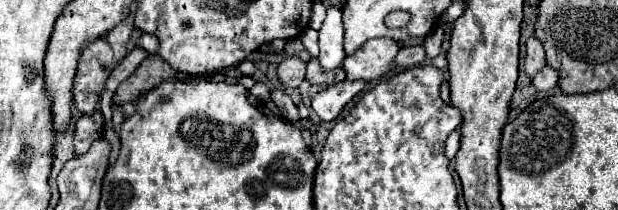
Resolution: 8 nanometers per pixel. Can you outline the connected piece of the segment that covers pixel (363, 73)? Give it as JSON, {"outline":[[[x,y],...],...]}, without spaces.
{"outline":[[[371,39],[365,45],[361,45],[353,55],[345,57],[343,71],[349,81],[375,81],[387,73],[397,51],[399,45],[393,39]]]}

